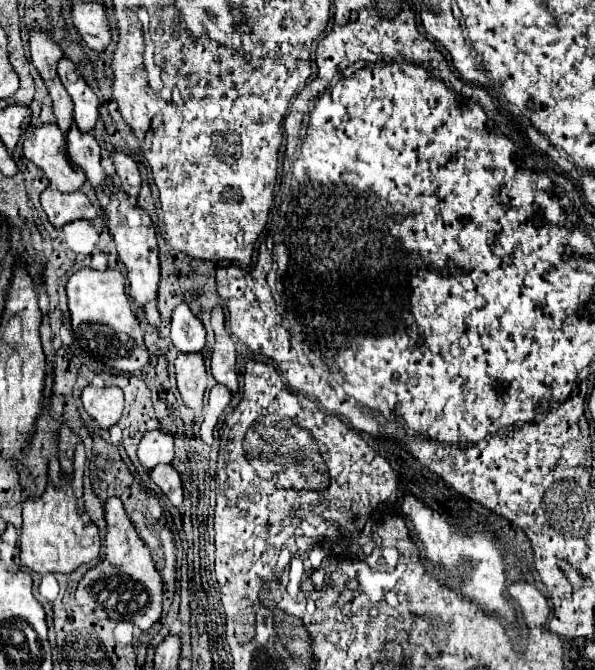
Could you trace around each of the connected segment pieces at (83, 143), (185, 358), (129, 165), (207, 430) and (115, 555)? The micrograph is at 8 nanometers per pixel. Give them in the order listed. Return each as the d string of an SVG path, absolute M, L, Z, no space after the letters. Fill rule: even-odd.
M72 125L68 137L68 157L86 173L86 179L96 193L106 189L110 177L100 167L100 145L92 133L80 133L78 127Z
M180 353L178 355L176 381L178 381L178 391L184 403L194 411L202 411L202 399L204 399L204 391L208 383L202 353Z
M116 151L112 153L112 167L114 167L114 175L122 185L122 191L130 197L132 203L136 203L138 191L140 191L140 173L138 173L138 165L132 157Z
M214 385L210 389L210 395L208 395L208 407L206 407L206 415L204 415L204 421L202 421L202 427L200 427L200 437L202 441L206 441L208 445L214 441L212 437L212 431L214 431L214 425L218 423L218 417L220 413L226 409L226 405L230 403L232 399L232 393L228 391L226 385Z
M110 497L104 503L104 517L104 557L80 579L76 587L76 601L80 607L88 607L92 611L100 609L114 621L130 621L142 631L148 631L160 619L162 613L162 577L156 571L148 547L138 537L118 497Z

